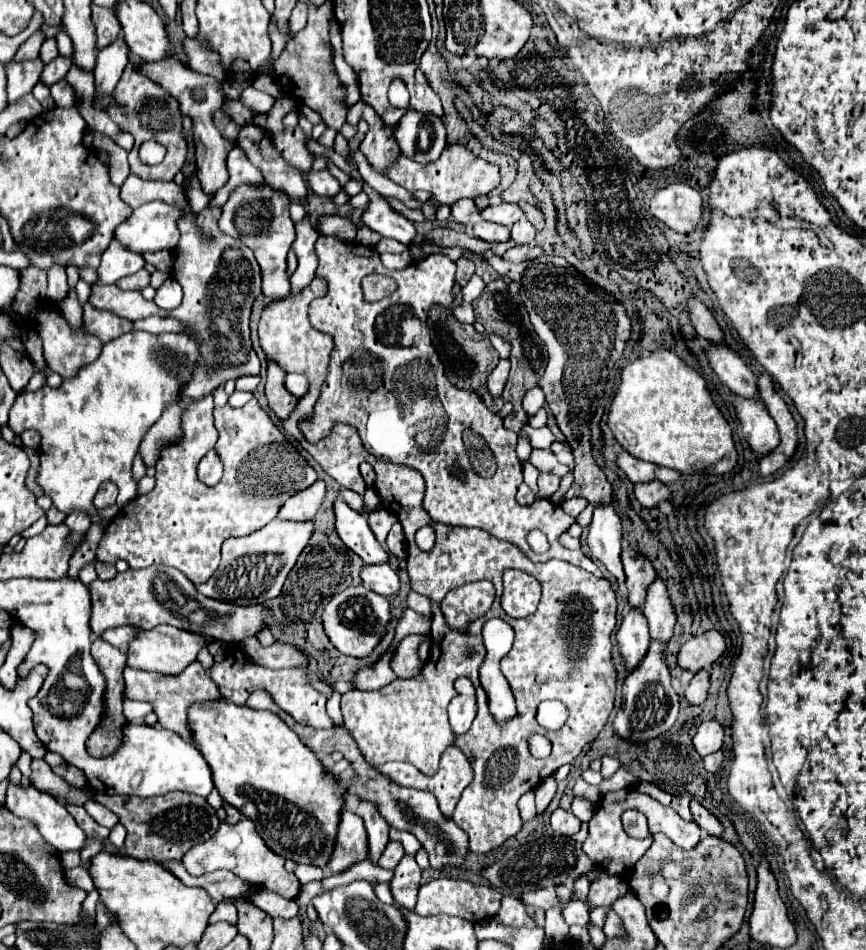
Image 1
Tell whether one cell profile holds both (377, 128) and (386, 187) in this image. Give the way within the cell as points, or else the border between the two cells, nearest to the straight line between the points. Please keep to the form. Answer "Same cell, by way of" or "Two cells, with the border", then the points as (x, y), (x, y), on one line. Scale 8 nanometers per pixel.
Two cells, with the border (359, 150), (362, 150), (362, 153), (367, 157), (367, 160), (369, 161), (370, 165), (372, 165), (372, 167), (374, 167), (376, 171), (382, 172)

